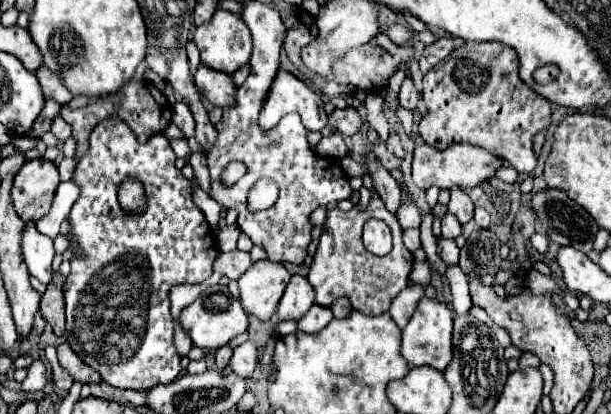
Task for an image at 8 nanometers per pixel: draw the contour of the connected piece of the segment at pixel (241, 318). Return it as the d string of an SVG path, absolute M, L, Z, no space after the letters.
M213 285L205 289L189 307L181 311L181 325L197 347L205 347L211 351L227 345L235 335L245 333L249 329L249 315L245 313L239 299L229 293L227 287Z

